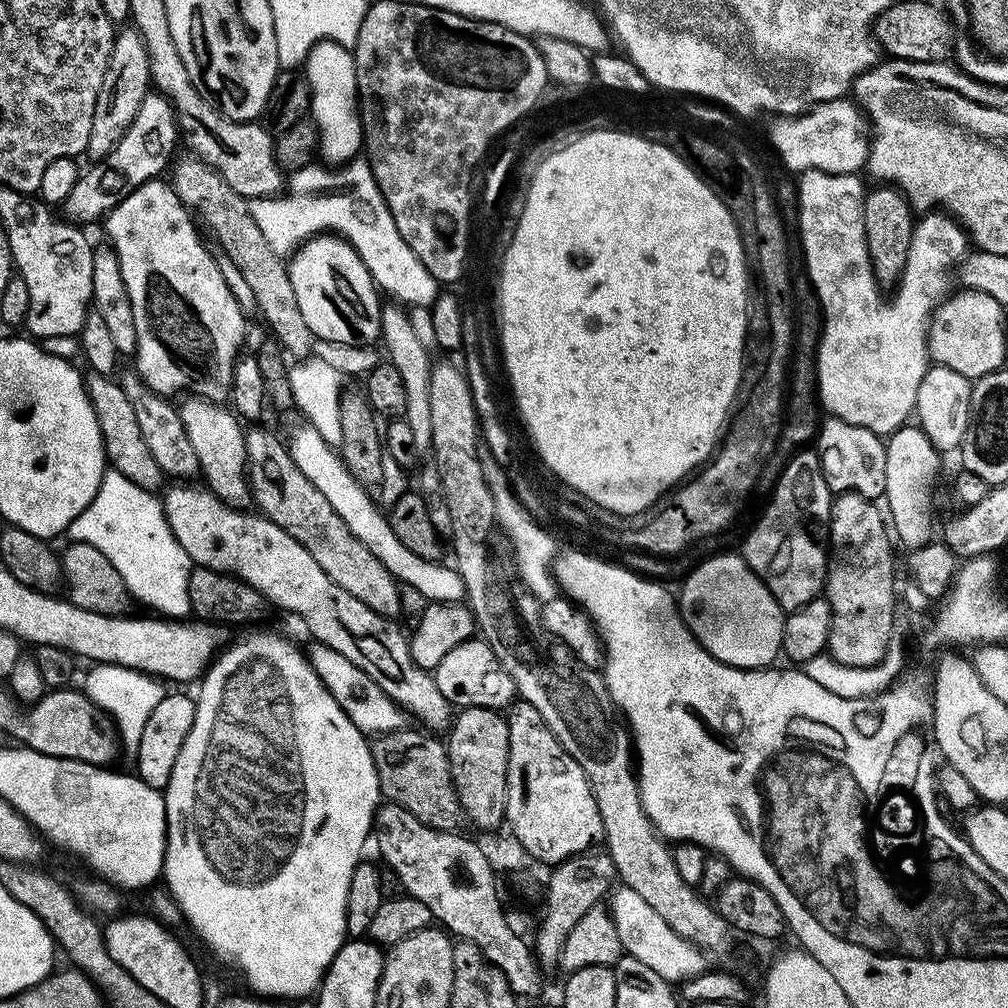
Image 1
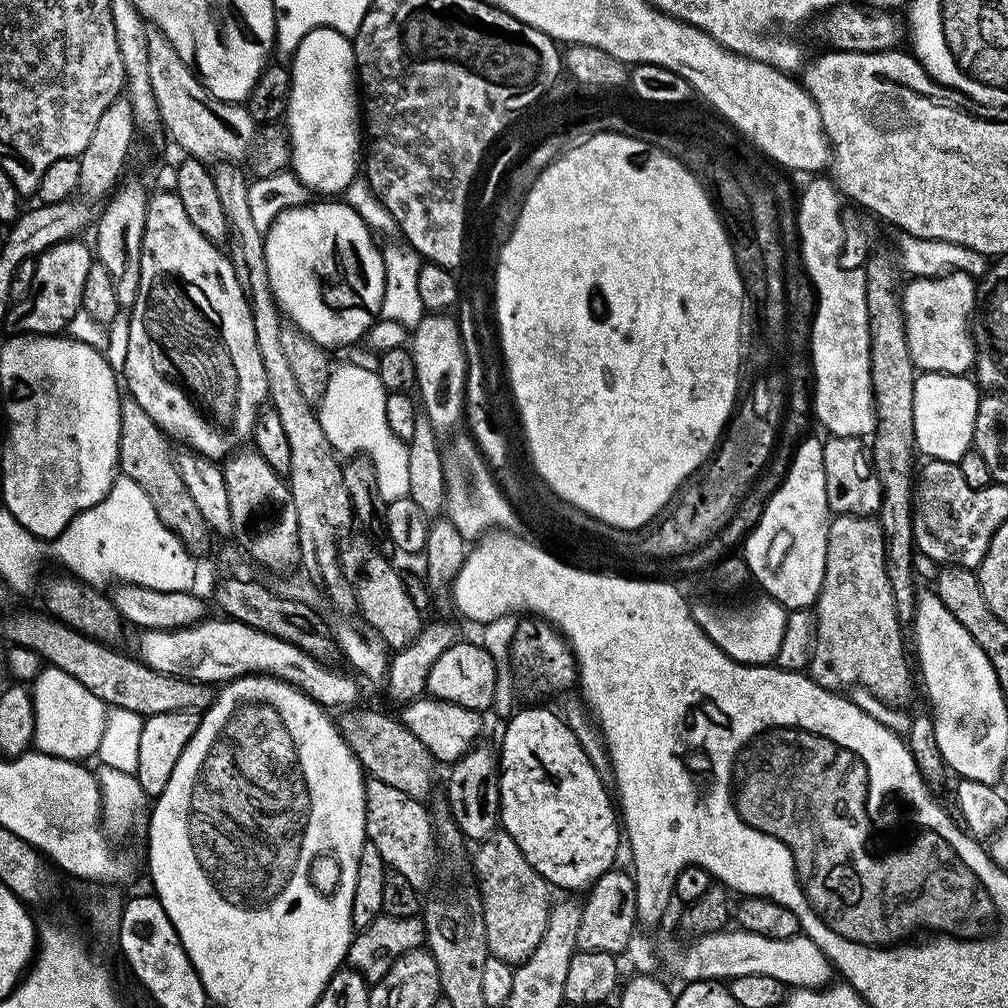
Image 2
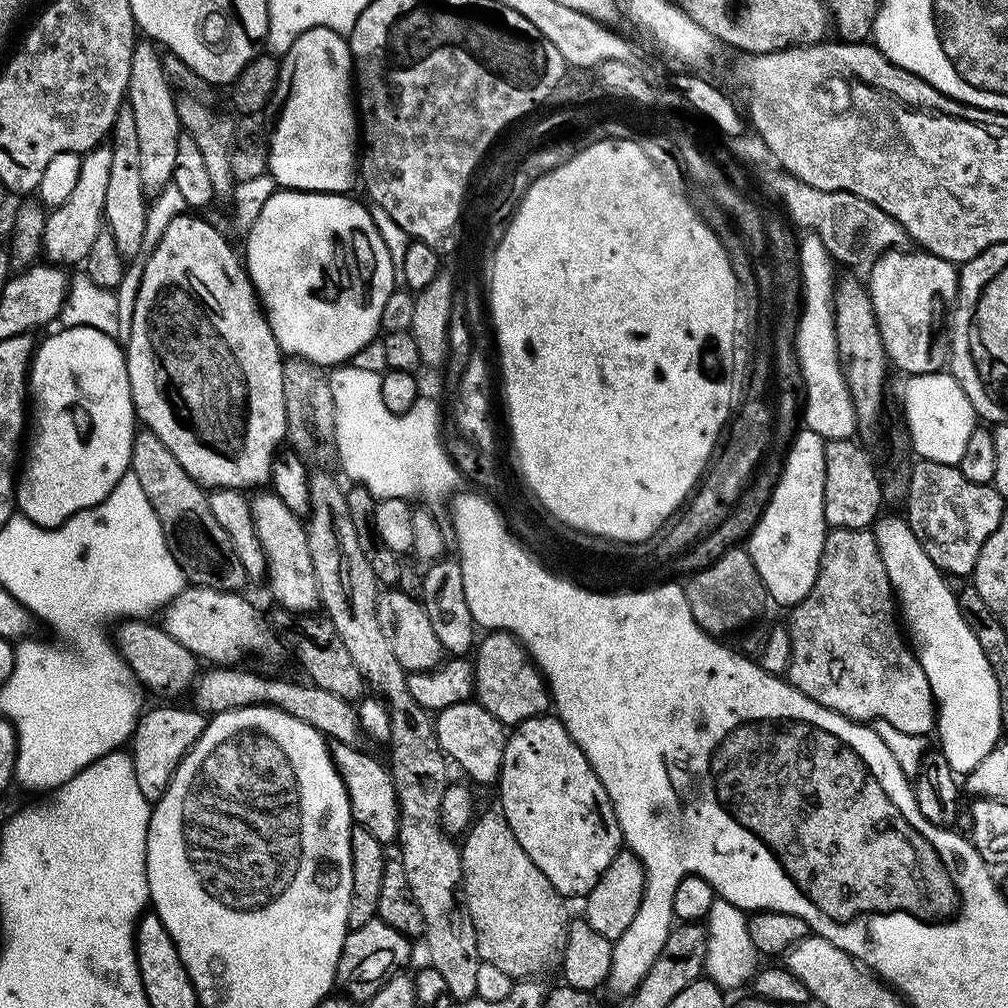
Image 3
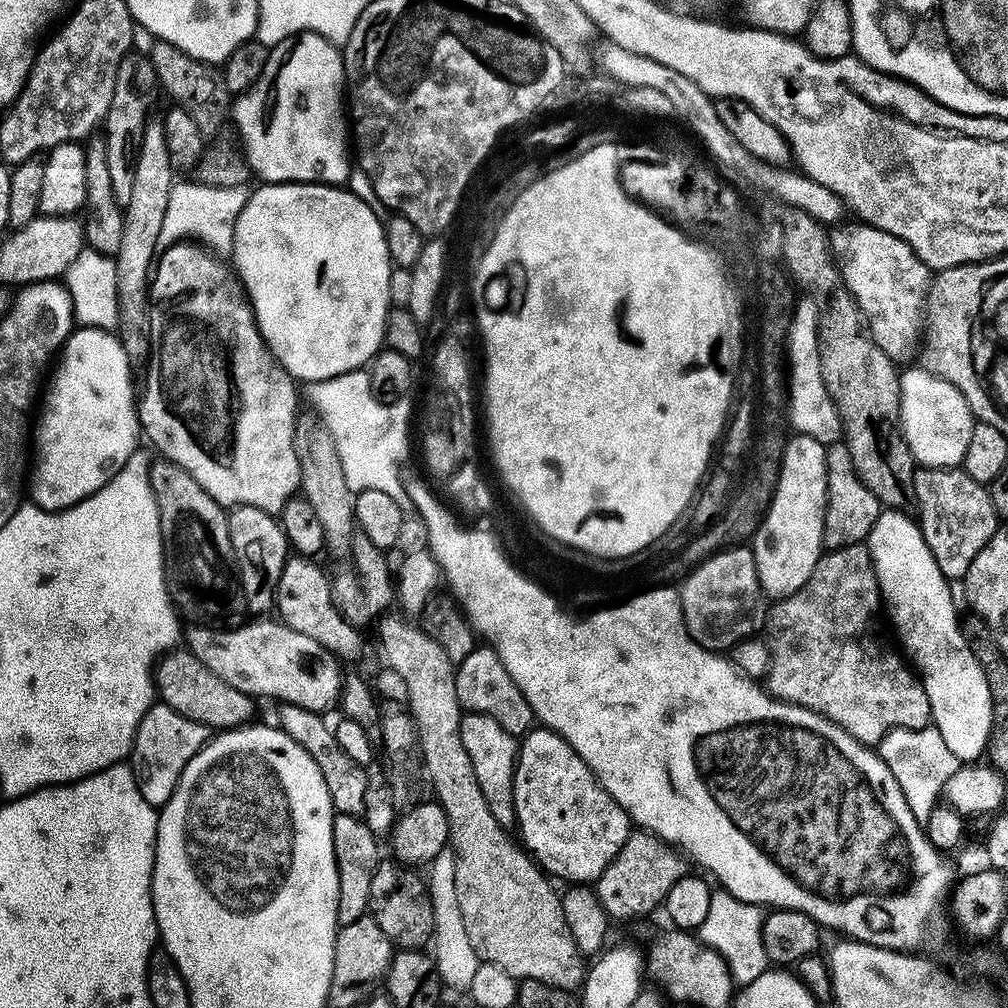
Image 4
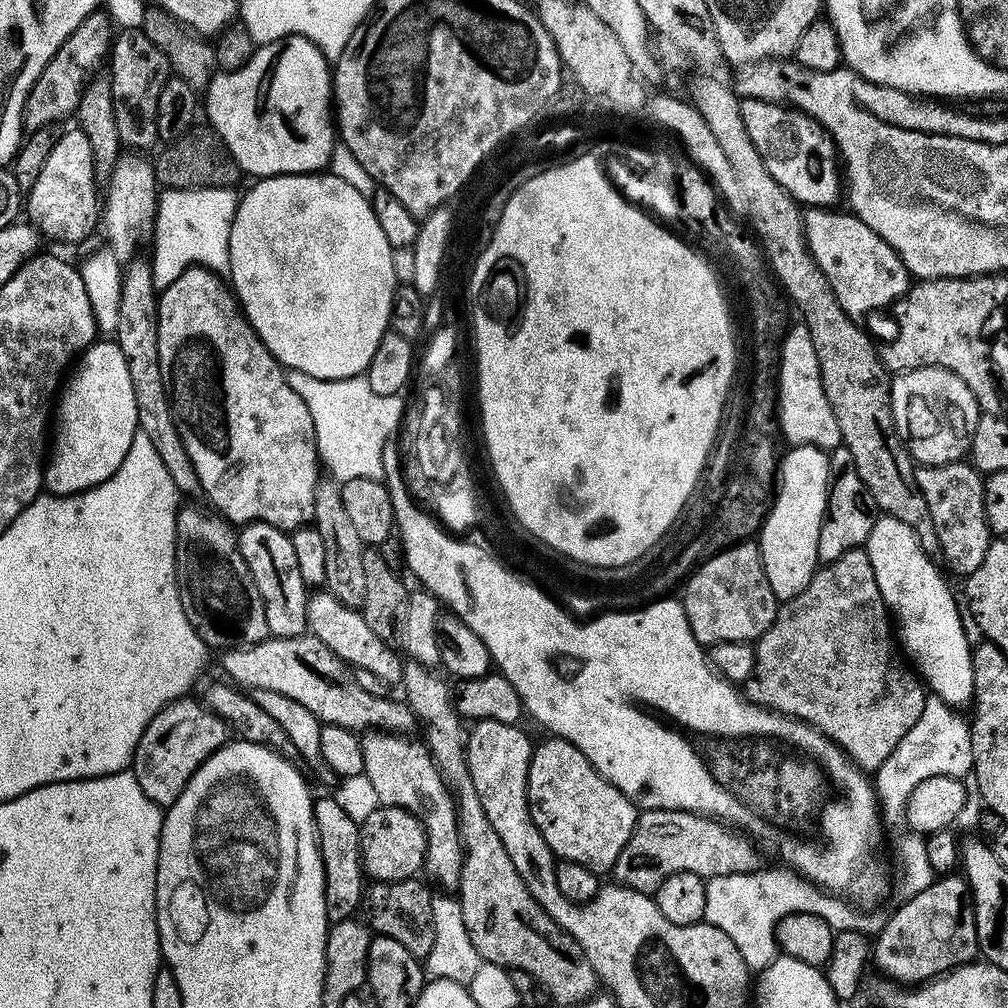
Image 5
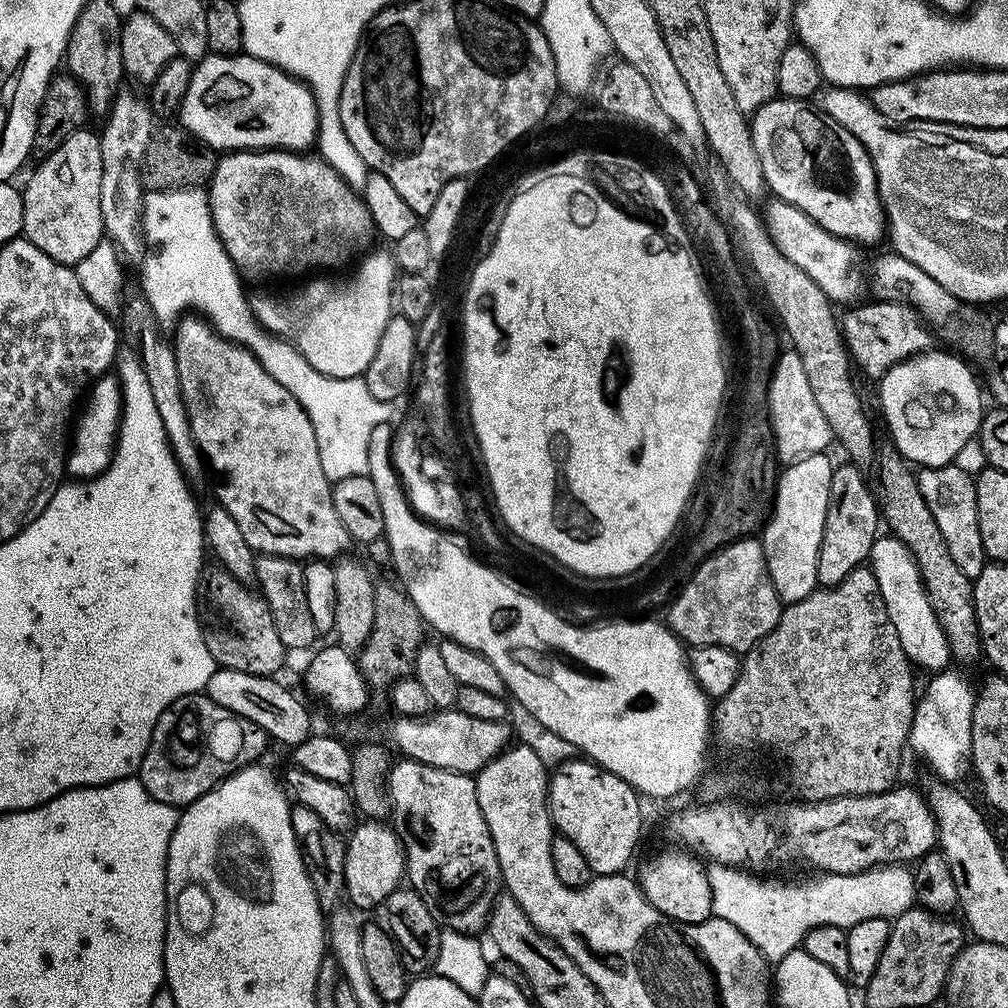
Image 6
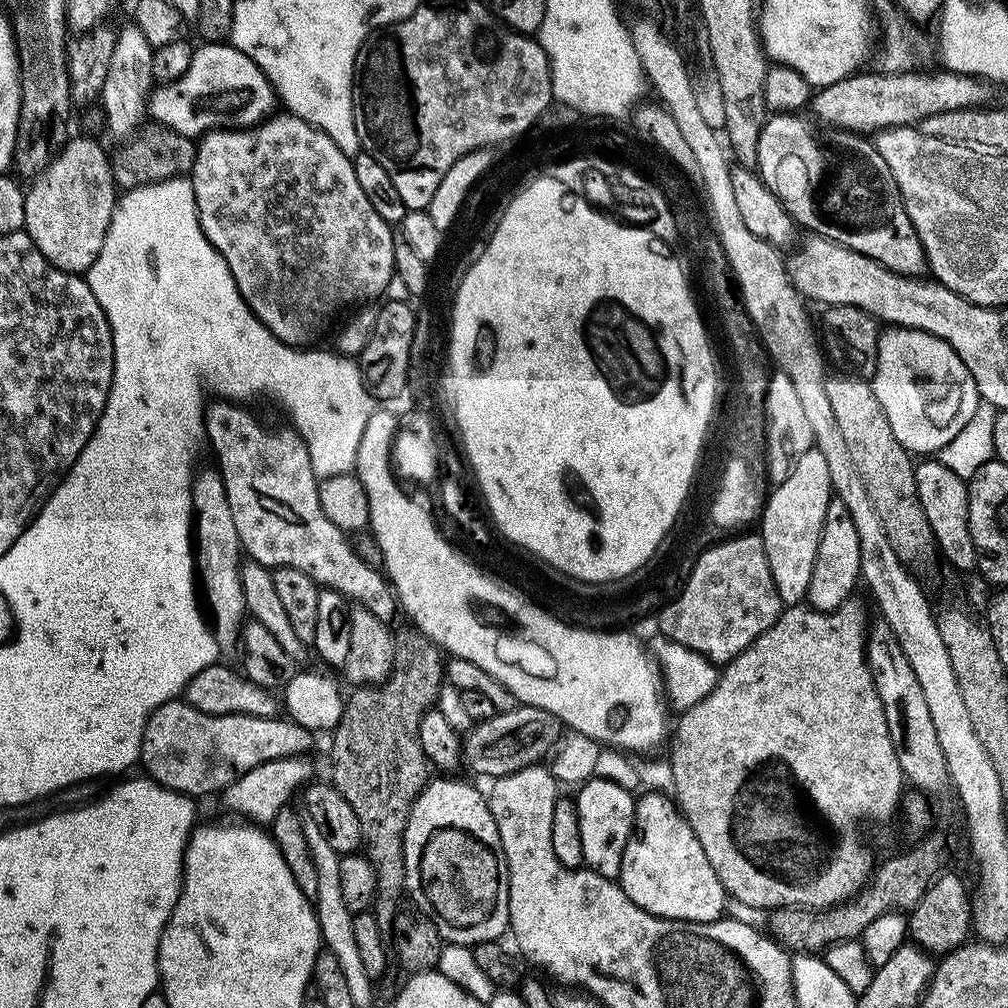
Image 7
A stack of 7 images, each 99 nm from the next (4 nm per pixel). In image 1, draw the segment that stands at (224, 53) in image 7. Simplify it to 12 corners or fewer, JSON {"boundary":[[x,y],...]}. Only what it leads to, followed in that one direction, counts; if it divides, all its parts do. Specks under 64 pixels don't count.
{"boundary":[[320,40],[304,77],[318,152],[339,166],[363,149],[355,55]]}

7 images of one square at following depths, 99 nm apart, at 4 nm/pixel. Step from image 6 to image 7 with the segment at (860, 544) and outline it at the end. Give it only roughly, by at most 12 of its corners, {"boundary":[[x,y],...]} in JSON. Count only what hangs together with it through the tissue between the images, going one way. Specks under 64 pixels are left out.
{"boundary":[[826,506],[807,607],[833,612],[861,583],[858,530]]}

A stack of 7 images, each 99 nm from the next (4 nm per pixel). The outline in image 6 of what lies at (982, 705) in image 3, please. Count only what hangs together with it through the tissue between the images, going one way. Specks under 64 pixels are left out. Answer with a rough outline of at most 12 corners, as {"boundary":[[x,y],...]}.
{"boundary":[[890,534],[868,559],[913,665],[949,667],[913,556]]}

